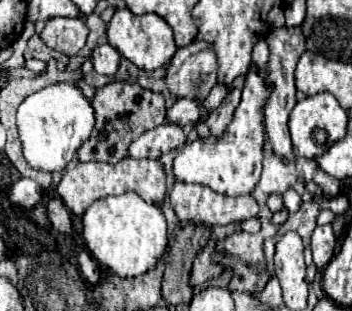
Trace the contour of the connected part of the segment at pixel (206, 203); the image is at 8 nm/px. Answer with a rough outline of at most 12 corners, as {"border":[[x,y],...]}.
{"border":[[204,185],[170,191],[182,223],[228,225],[252,219],[252,195],[226,197]]}

